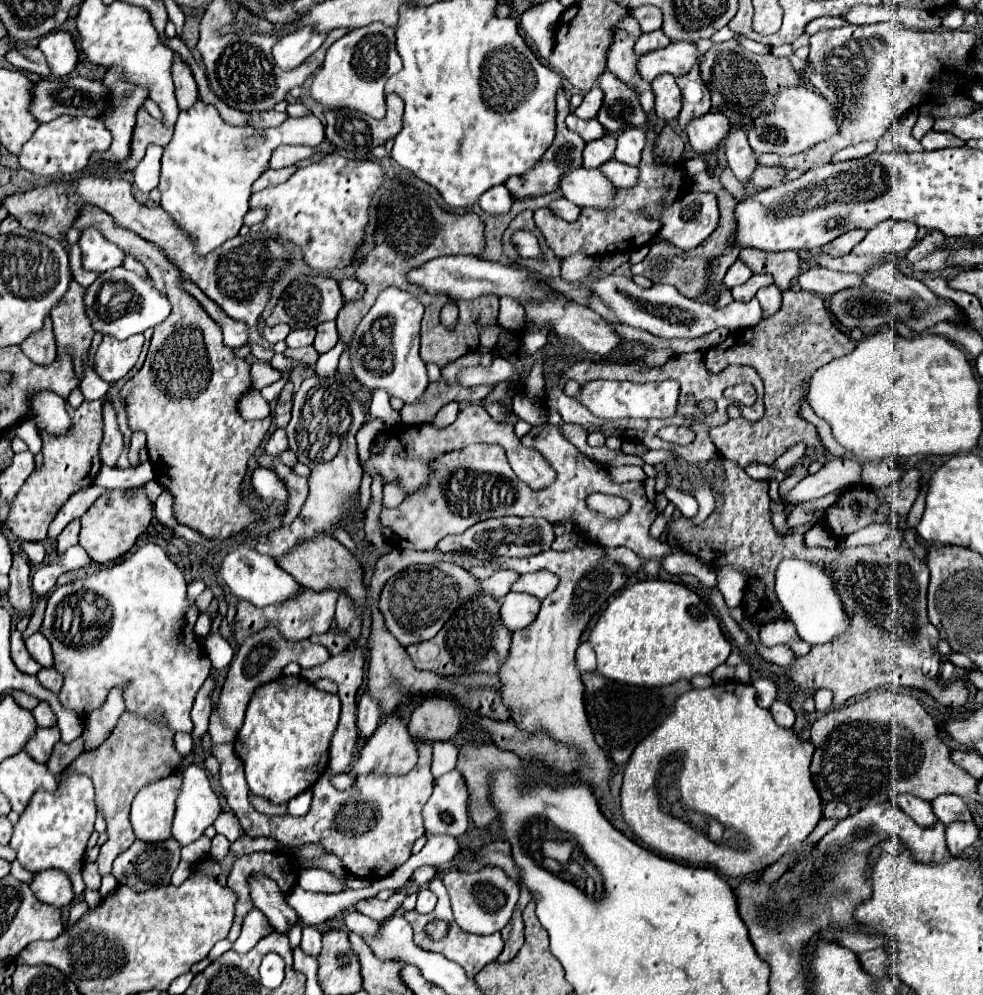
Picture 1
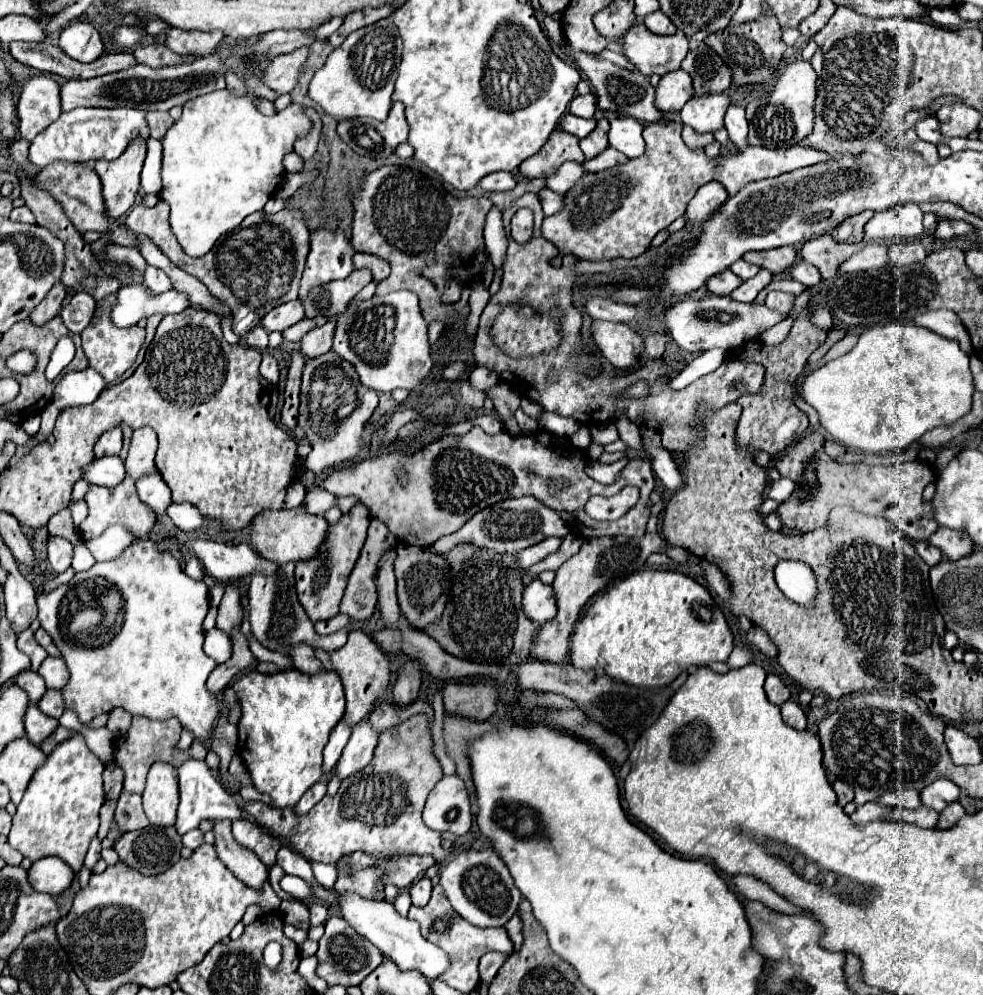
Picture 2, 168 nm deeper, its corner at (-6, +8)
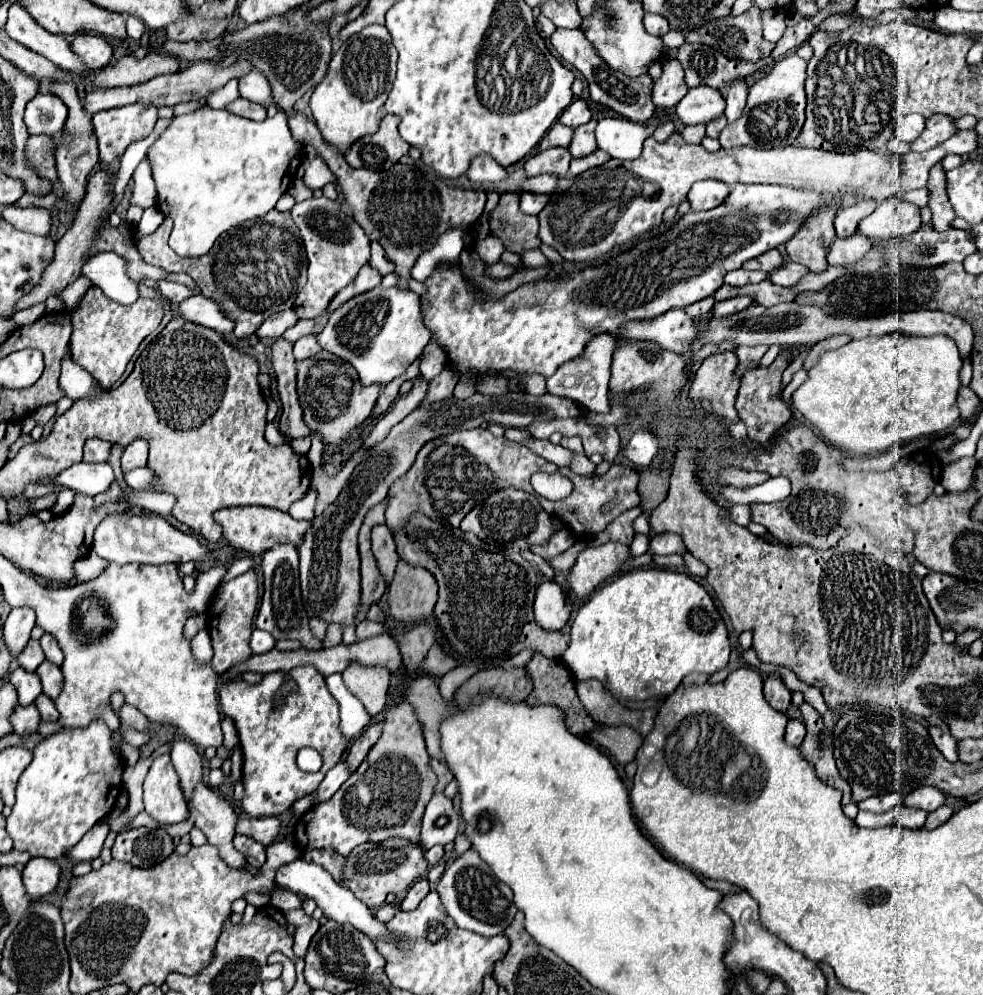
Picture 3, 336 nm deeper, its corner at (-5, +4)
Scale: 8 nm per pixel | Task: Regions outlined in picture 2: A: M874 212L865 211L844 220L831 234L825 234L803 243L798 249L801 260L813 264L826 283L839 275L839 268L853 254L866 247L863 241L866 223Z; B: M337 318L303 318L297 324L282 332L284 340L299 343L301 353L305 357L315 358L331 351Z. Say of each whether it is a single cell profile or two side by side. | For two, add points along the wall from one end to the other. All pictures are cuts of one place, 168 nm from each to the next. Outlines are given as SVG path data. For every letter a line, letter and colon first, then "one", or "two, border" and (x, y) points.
A: two, border (831, 234), (833, 239), (840, 242), (854, 243), (862, 241)
B: two, border (329, 318), (322, 325), (311, 329), (298, 342)

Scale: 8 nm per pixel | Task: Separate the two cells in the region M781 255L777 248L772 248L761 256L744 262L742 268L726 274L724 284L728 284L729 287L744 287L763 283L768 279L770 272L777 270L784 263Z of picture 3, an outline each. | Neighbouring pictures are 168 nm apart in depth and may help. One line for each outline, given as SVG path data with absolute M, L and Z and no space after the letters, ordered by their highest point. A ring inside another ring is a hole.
M772 248L764 254L761 254L761 256L757 256L757 258L744 262L742 267L744 270L762 271L766 274L770 274L770 272L777 270L777 268L784 263L784 259L781 255L781 252L779 252L777 248Z
M742 267L726 274L724 284L728 284L729 287L744 287L763 283L766 279L768 279L768 274L765 272L748 271Z

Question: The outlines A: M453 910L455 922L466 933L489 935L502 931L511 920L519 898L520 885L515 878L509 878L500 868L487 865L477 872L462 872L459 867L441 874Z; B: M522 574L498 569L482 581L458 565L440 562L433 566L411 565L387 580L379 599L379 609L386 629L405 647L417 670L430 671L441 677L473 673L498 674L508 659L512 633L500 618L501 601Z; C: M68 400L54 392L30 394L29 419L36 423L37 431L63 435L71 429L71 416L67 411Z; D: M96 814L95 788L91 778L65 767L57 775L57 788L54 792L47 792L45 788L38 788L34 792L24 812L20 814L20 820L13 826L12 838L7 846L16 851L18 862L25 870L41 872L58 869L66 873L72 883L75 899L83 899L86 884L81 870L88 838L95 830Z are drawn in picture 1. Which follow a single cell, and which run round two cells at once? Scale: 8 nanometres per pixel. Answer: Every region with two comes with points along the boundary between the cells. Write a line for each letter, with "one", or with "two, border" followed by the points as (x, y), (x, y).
A: one
B: two, border (500, 601), (489, 593), (476, 593), (447, 618), (433, 637), (410, 643), (405, 647)
C: one
D: one

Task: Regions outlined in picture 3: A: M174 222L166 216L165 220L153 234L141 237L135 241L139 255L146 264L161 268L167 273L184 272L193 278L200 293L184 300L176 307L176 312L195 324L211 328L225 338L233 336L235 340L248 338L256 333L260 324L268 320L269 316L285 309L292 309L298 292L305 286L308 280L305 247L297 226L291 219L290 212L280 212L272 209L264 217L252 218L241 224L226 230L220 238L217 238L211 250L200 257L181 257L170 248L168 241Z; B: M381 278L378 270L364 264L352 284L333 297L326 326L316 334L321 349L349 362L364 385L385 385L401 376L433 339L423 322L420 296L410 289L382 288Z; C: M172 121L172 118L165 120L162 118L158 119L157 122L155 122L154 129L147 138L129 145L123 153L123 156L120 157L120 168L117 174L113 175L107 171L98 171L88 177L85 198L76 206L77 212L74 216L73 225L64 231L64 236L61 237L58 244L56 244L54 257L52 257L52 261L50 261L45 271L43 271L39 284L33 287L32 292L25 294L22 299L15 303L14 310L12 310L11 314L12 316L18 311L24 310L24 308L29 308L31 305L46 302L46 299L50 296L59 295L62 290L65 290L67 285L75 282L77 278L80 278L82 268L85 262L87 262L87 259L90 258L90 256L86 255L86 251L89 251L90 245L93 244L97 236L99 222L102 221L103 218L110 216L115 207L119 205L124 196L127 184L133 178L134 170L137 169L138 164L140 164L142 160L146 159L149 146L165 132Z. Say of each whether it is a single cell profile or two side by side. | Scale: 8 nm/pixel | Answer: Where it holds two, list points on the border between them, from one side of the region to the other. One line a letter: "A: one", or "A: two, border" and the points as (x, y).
A: two, border (199, 293), (212, 299), (232, 321), (234, 324), (231, 332), (232, 335)
B: two, border (379, 285), (353, 295), (328, 313)
C: two, border (115, 175), (111, 186), (113, 197), (109, 207), (112, 210)

